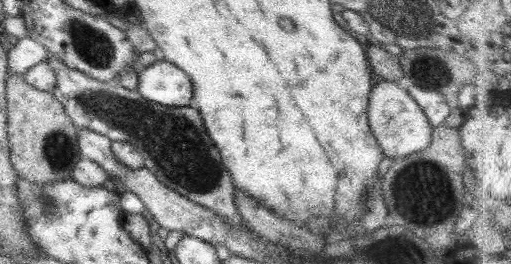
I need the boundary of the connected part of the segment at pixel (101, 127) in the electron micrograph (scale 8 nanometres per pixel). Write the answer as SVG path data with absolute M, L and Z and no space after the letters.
M47 54L44 64L54 74L51 93L77 130L89 129L106 136L110 141L134 146L141 155L142 166L151 171L163 186L222 216L229 228L239 232L245 230L249 236L253 236L236 213L234 184L197 110L189 106L163 106L146 101L136 90L123 88L116 81L95 80L63 65L53 55Z

